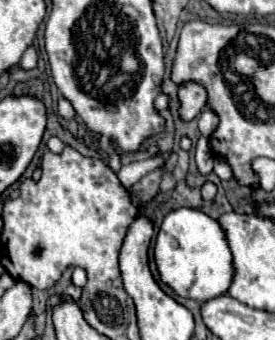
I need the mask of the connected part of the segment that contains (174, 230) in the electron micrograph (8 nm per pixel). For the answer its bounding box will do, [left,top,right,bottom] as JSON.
[154,207,234,303]

